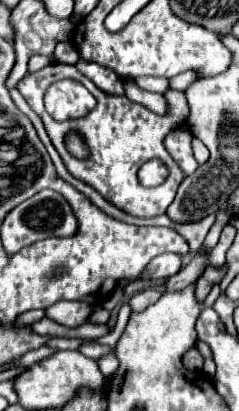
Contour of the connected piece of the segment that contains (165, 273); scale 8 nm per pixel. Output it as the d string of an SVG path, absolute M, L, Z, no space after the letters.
M164 253L160 257L156 257L146 271L142 271L139 277L152 279L167 279L178 273L178 269L182 267L182 257L176 253Z

